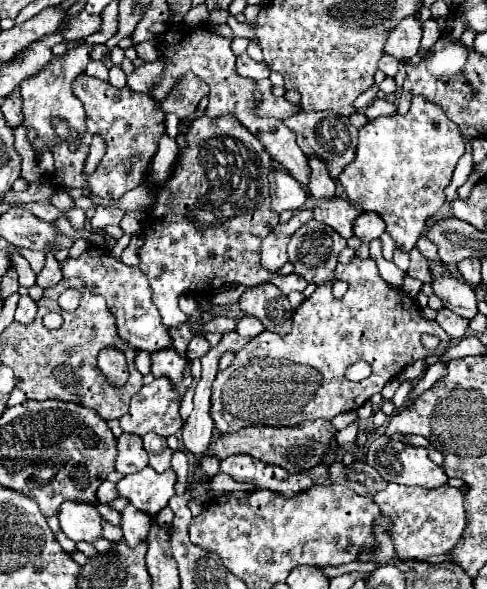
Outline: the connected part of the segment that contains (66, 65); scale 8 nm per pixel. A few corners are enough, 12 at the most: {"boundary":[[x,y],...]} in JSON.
{"boundary":[[69,46],[63,58],[21,82],[25,126],[33,150],[57,146],[53,120],[79,134],[85,110],[71,84],[85,70],[89,50]]}

